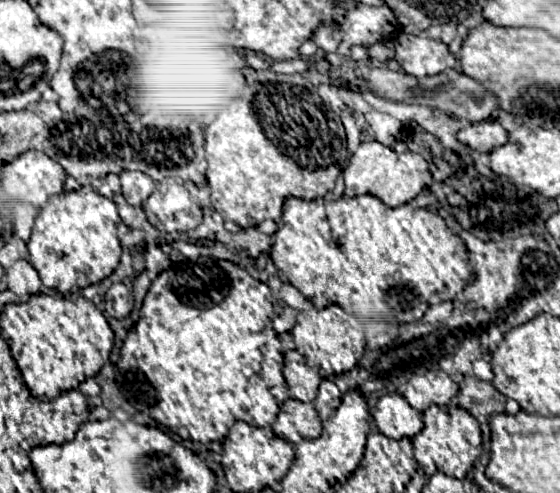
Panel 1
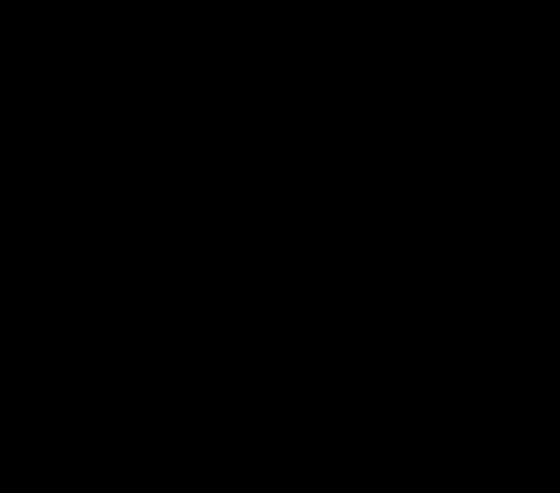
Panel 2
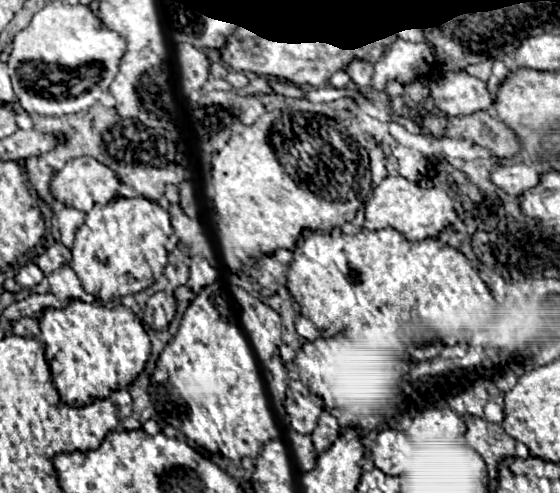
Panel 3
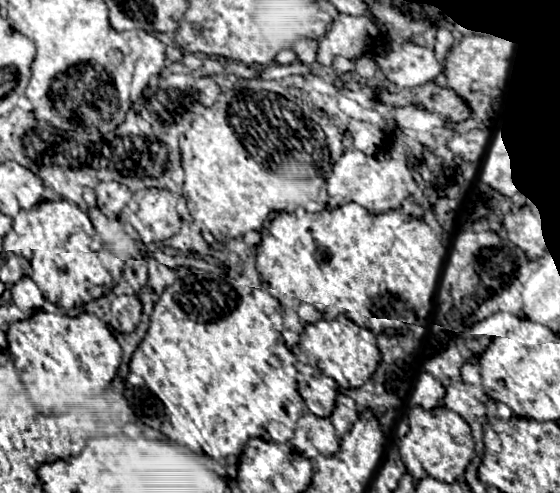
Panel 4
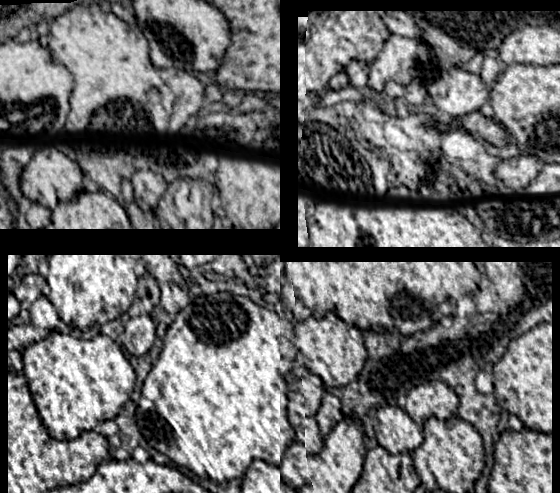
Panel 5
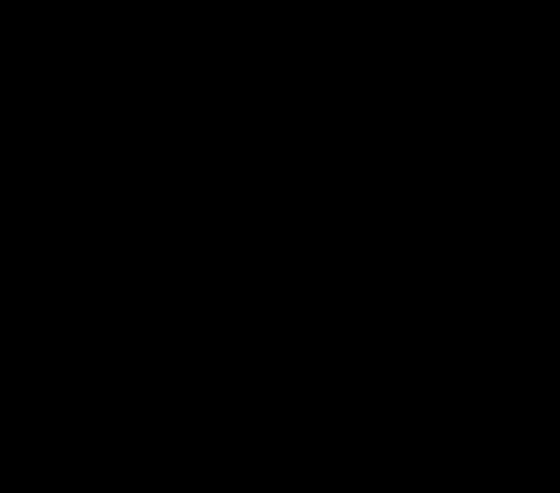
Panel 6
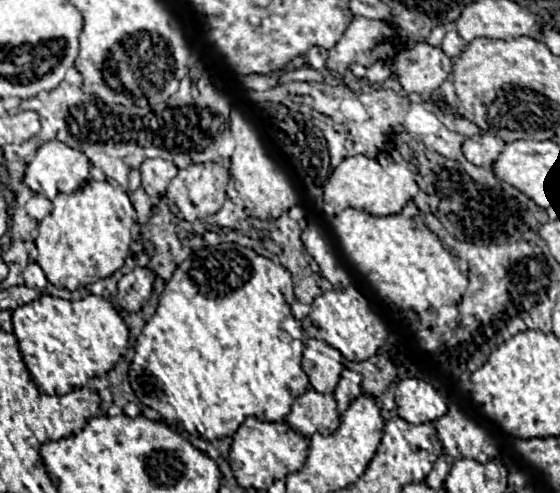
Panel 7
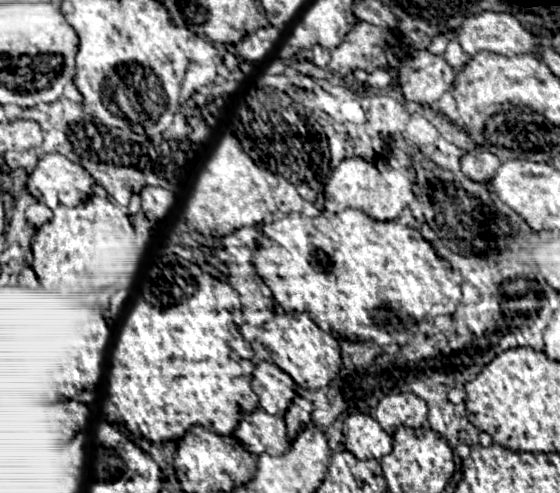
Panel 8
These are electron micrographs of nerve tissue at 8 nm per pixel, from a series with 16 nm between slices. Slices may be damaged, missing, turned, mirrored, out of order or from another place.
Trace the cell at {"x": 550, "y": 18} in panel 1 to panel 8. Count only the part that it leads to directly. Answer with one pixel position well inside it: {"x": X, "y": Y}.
{"x": 491, "y": 32}

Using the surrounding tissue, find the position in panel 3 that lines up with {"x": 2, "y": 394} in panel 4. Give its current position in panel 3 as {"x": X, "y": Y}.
{"x": 28, "y": 382}

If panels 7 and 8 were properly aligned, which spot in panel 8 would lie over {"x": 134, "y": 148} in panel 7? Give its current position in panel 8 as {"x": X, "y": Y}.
{"x": 134, "y": 172}

